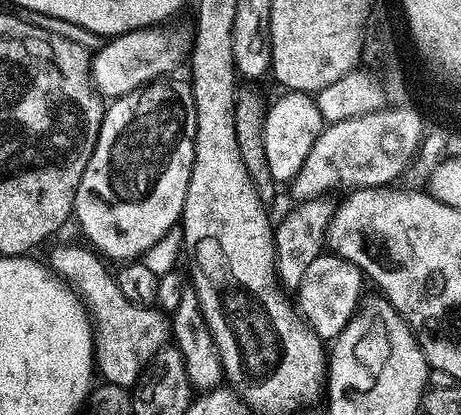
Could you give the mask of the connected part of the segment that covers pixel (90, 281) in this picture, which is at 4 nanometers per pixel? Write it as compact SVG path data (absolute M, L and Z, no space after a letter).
M80 245L54 246L52 254L46 258L47 264L61 281L71 286L84 303L92 325L94 365L99 376L101 373L101 378L110 384L135 386L145 376L157 351L169 344L169 322L159 308L130 303L130 299L122 295L110 269L108 273L109 266L100 254Z

